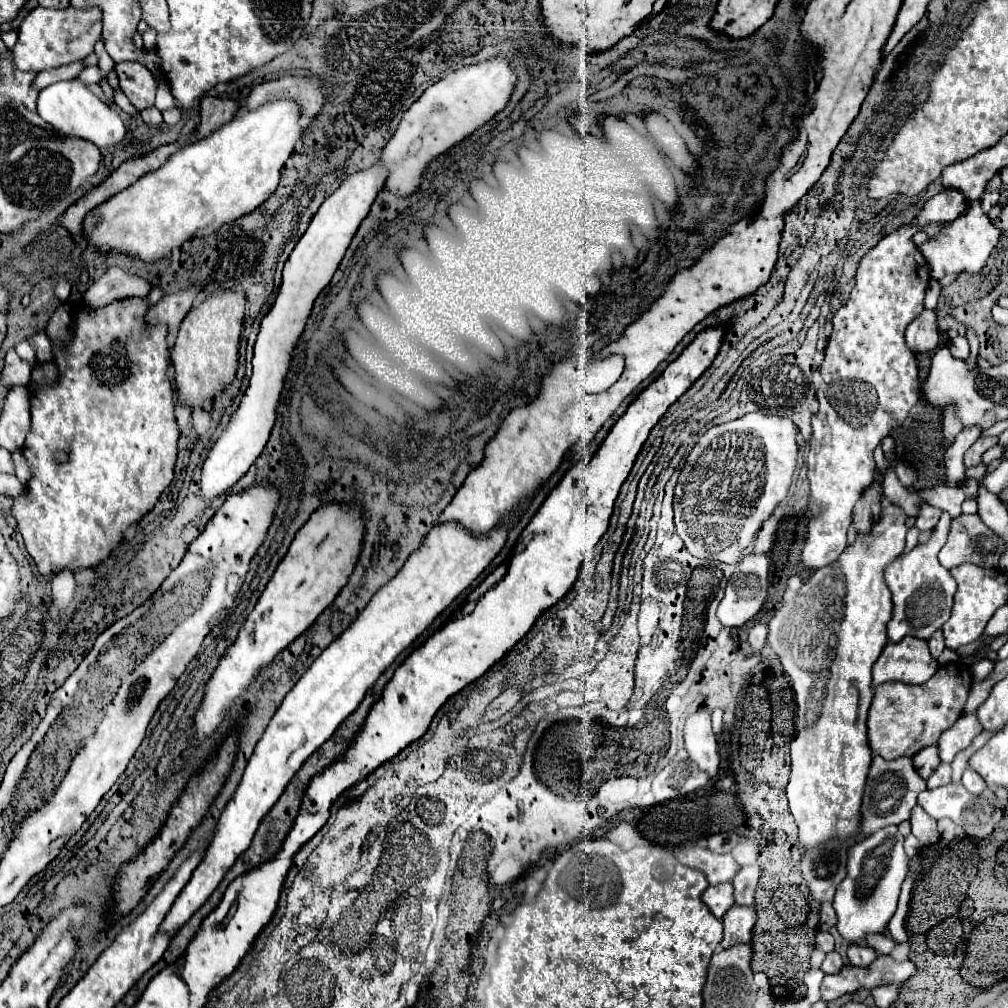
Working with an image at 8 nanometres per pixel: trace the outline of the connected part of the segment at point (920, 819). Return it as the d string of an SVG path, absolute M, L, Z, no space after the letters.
M920 806L912 808L912 816L910 816L910 824L912 824L912 834L924 844L930 846L934 842L938 842L940 834L936 830L936 820L932 816L928 816Z

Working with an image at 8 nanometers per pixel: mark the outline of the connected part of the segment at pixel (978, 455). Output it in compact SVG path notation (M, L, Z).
M992 436L992 438L978 438L978 440L970 446L970 450L966 452L964 464L966 464L968 468L978 466L978 464L982 462L982 454L984 454L988 448L996 446L996 444L998 444L998 438L996 438L996 436Z

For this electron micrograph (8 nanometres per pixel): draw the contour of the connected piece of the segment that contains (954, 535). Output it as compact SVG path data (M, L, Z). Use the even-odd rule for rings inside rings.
M978 514L952 520L946 546L940 550L940 562L952 570L958 564L972 562L982 568L998 568L1000 556L1006 552L1006 542L990 530Z

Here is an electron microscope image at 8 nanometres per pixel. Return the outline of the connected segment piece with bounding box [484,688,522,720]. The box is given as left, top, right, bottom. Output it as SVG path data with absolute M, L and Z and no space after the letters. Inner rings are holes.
M508 688L508 690L504 690L498 698L494 698L490 702L490 706L486 708L484 720L496 720L496 718L500 718L508 710L512 710L514 704L520 702L520 698L522 698L522 690L520 688Z

